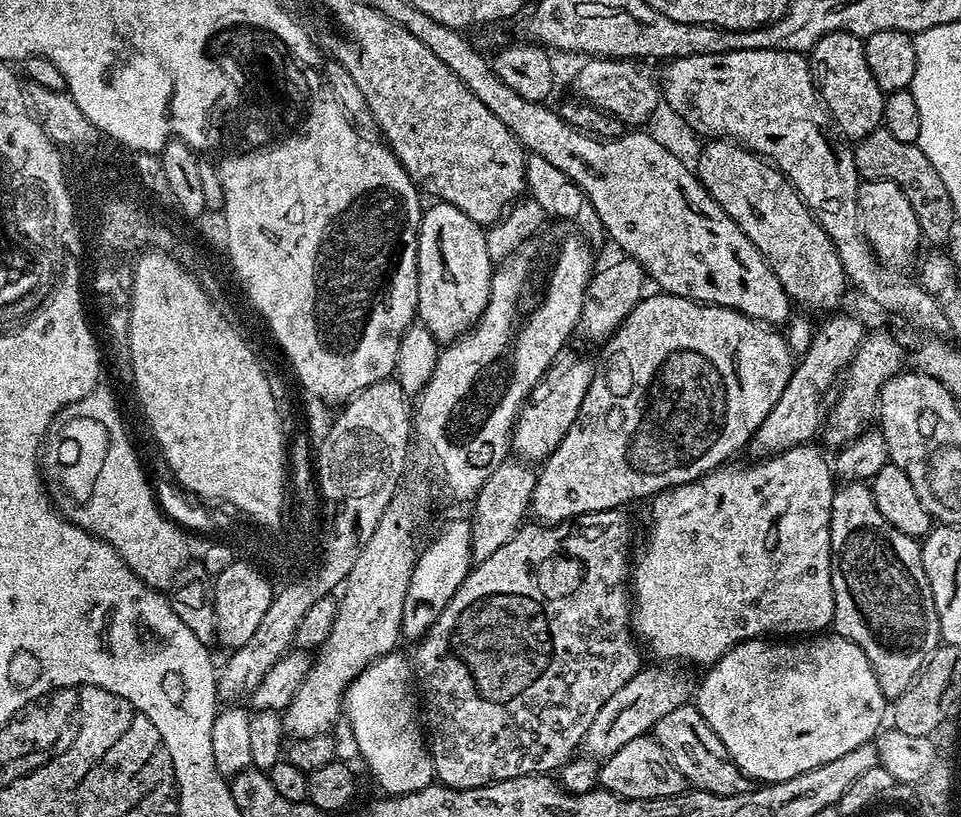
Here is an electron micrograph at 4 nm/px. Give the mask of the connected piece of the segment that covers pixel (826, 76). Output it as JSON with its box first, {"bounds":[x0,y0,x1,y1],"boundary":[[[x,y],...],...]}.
{"bounds":[810,32,885,142],"boundary":[[[831,32],[815,44],[810,53],[812,78],[818,82],[818,95],[827,115],[852,139],[852,142],[869,136],[881,127],[884,118],[885,93],[874,82],[870,66],[866,66],[864,40],[849,32]]]}

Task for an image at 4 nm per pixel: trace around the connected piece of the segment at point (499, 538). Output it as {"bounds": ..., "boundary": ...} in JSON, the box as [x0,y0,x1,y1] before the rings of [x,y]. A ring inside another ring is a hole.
{"bounds":[471,460,537,562],"boundary":[[[505,460],[482,482],[482,490],[471,501],[472,516],[472,558],[479,562],[490,558],[498,546],[510,542],[529,515],[532,491],[536,485],[537,469],[531,463],[520,460]],[[524,515],[526,517],[524,517]]]}

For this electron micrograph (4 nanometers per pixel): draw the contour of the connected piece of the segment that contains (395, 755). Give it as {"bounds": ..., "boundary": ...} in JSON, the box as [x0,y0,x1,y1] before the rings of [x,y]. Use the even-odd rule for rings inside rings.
{"bounds":[343,652,435,796],"boundary":[[[400,652],[388,653],[376,660],[361,676],[357,676],[344,693],[343,711],[347,723],[352,725],[354,738],[357,739],[359,759],[368,763],[374,779],[380,783],[381,793],[397,796],[414,793],[424,789],[435,779],[435,764],[432,761],[431,749],[428,745],[420,700],[414,691],[414,670]]]}

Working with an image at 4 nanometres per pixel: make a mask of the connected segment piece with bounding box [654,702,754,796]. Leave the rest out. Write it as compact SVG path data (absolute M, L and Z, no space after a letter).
M689 702L678 706L678 710L670 710L670 714L666 714L666 718L656 724L654 738L693 789L719 796L737 796L752 791L753 781L730 758L726 746L722 746L722 738L710 730L706 718L700 716L695 703Z

